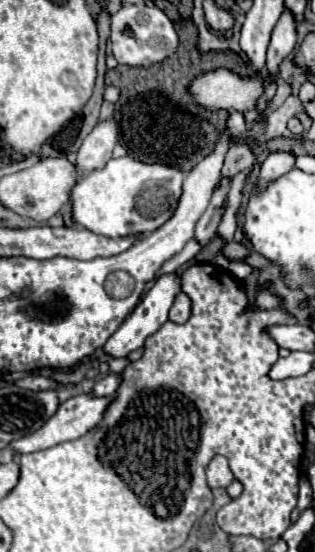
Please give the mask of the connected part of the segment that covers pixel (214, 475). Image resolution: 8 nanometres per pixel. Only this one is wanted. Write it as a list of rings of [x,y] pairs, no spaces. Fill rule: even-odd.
[[[216,455],[208,467],[206,467],[206,475],[208,475],[208,485],[214,487],[228,487],[234,481],[232,471],[228,469],[228,459],[222,455]]]

